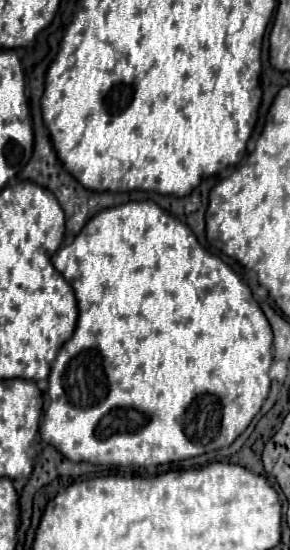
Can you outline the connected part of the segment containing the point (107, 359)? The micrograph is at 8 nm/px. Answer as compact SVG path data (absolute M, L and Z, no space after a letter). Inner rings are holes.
M131 201L119 207L103 209L99 211L75 237L75 241L63 249L59 249L51 257L55 269L63 273L67 281L71 281L71 287L77 297L79 307L79 319L73 337L61 347L57 359L51 365L49 375L49 405L45 409L43 421L41 421L41 439L57 447L67 459L71 461L87 461L93 465L108 466L123 473L135 473L140 467L149 465L163 465L173 463L189 457L197 457L209 451L225 449L229 447L253 421L253 417L259 413L263 401L269 395L271 379L269 379L269 365L273 361L271 343L273 333L271 327L253 299L253 293L241 276L236 273L225 261L206 250L193 231L157 207L153 201Z

